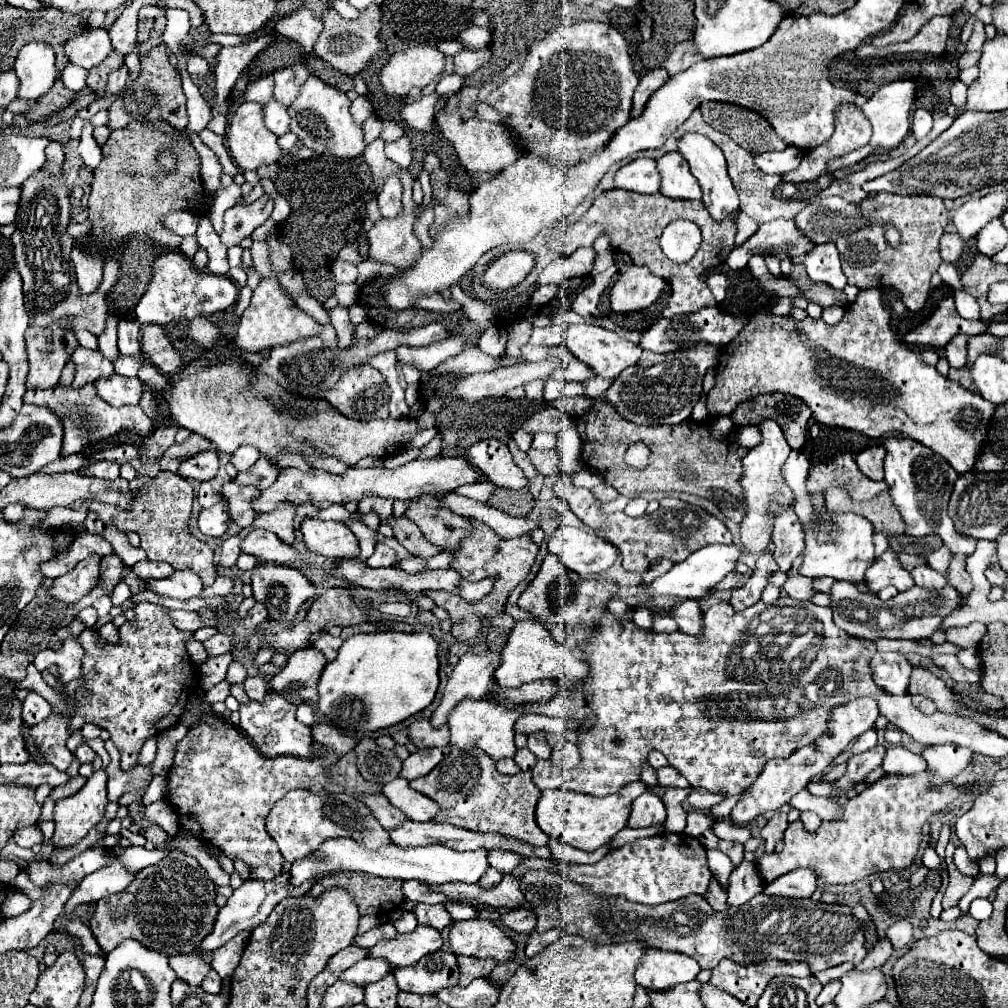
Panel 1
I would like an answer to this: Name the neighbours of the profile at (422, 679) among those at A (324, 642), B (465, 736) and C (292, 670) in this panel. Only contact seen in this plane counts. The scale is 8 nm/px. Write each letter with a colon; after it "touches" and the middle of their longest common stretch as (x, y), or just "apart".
A: touches (337, 653)
B: apart
C: touches (318, 681)

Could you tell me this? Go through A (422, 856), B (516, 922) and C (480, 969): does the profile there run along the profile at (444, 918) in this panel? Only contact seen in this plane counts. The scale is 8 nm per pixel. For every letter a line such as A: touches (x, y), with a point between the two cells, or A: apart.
A: apart
B: apart
C: apart

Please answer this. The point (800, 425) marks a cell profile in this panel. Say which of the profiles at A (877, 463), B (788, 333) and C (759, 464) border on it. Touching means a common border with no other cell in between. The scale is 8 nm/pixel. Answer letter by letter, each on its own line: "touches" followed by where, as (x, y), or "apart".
A: apart
B: touches (779, 393)
C: touches (779, 427)

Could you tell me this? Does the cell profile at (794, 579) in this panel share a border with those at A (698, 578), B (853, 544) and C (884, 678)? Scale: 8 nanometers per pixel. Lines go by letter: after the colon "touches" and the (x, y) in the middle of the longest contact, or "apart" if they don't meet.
A: apart
B: touches (799, 567)
C: apart

